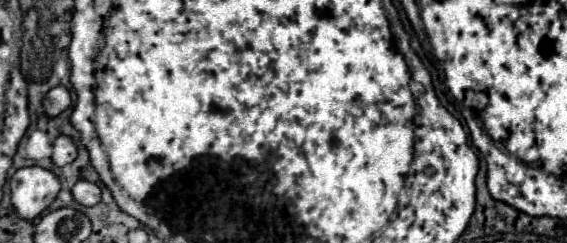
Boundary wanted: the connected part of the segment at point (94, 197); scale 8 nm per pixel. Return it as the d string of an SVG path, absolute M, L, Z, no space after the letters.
M78 181L72 189L72 195L82 205L96 205L96 203L100 203L102 191L98 185L94 185L90 181Z

